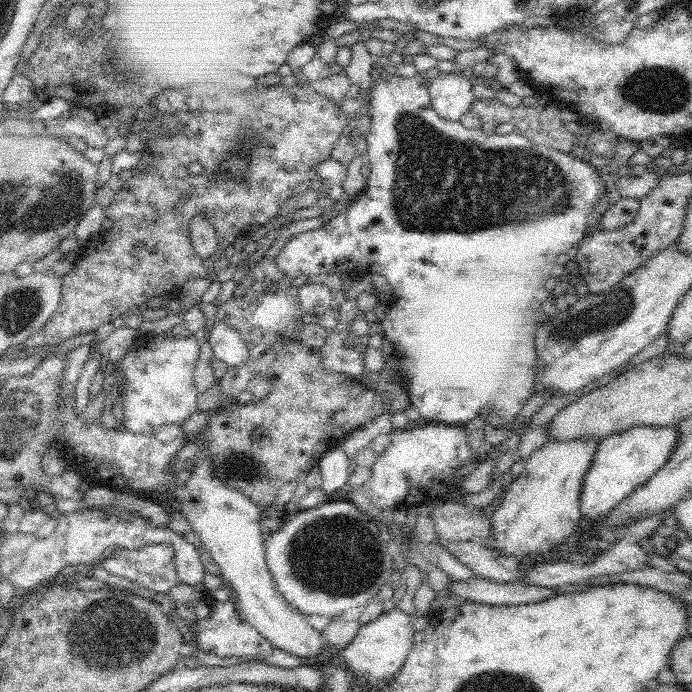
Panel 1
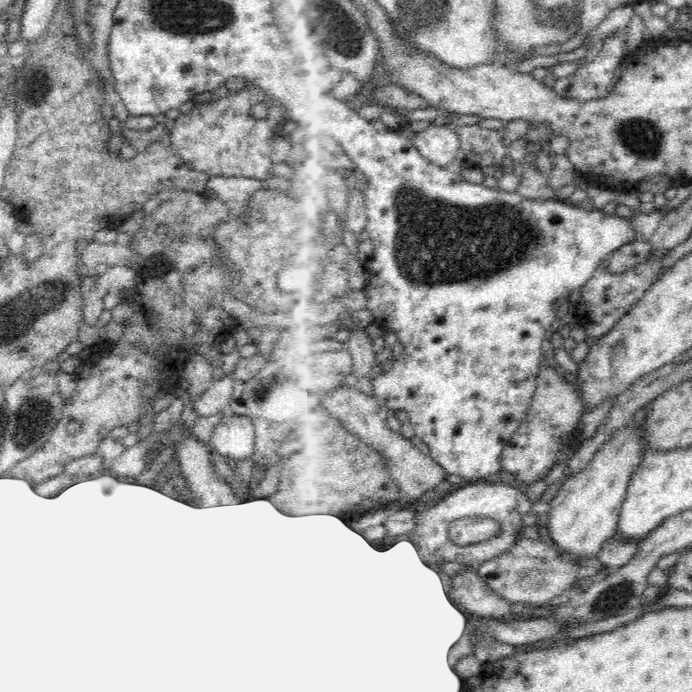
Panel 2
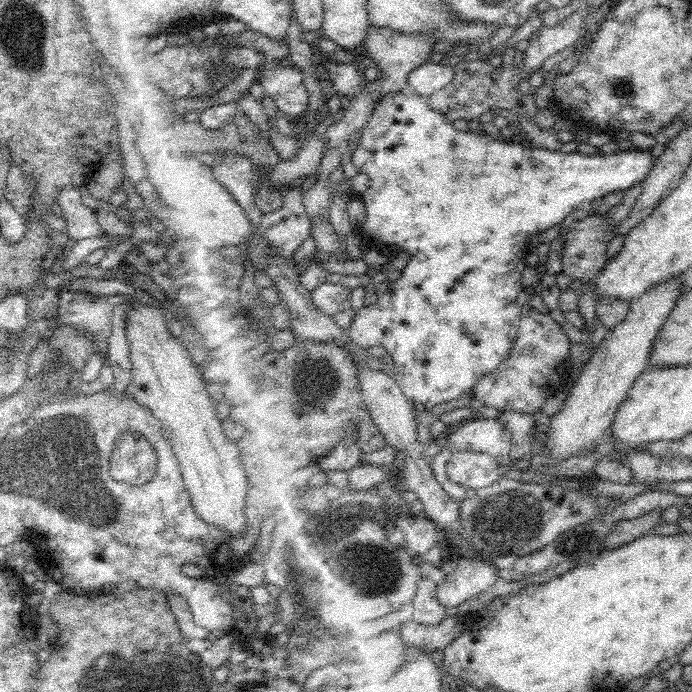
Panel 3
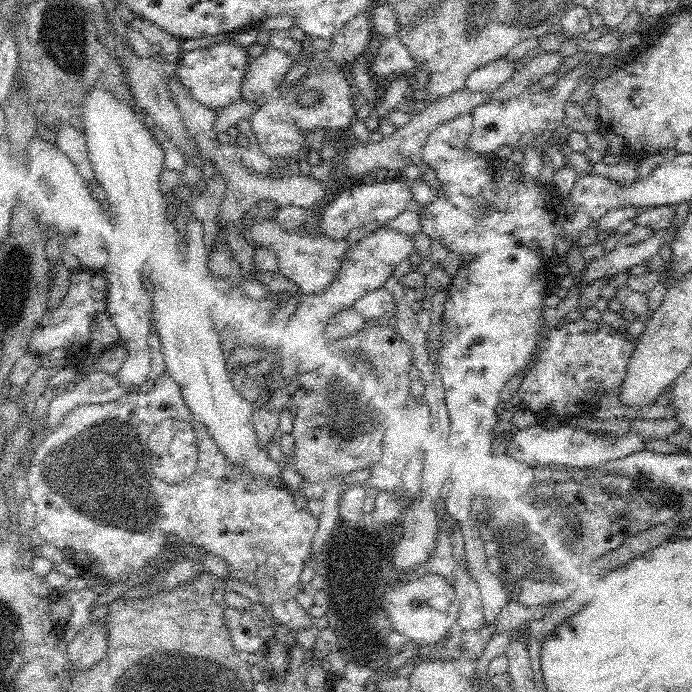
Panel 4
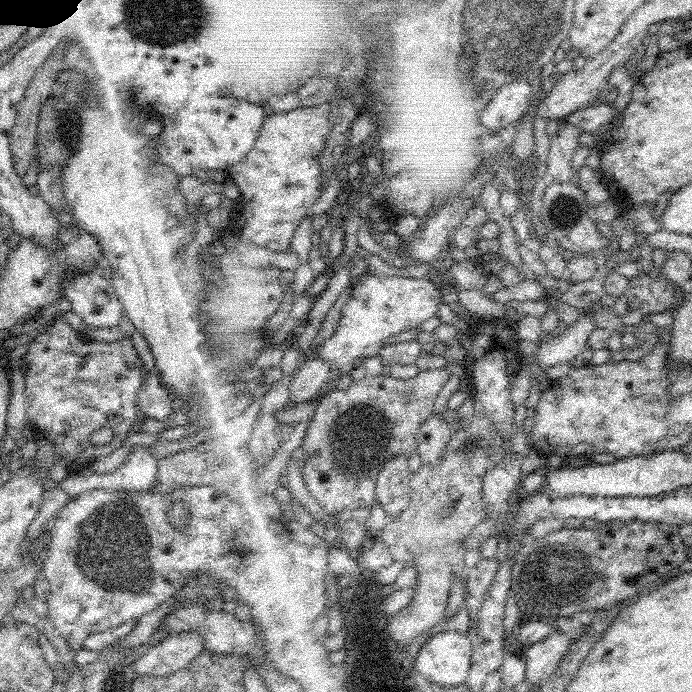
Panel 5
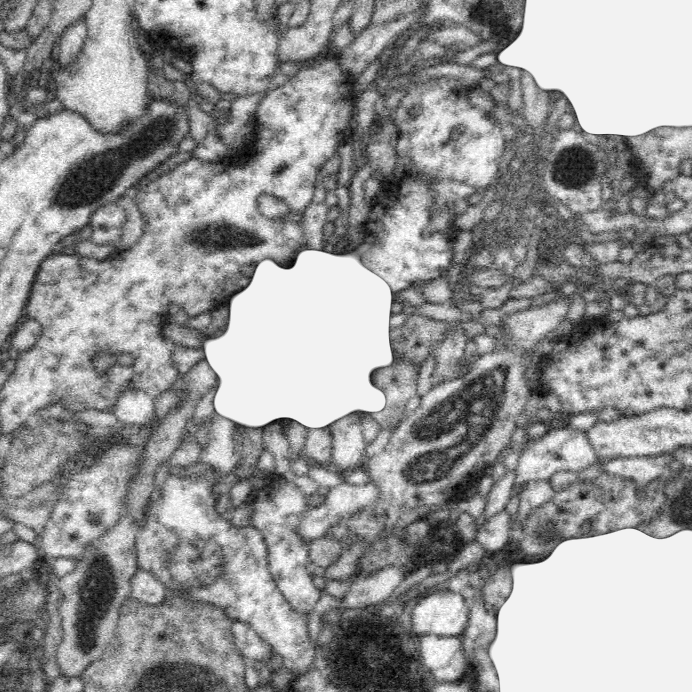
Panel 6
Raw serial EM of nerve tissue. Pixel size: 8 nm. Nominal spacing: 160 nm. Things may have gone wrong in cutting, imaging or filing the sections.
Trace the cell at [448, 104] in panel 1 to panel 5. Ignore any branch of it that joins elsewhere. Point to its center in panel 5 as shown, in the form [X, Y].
[510, 103]

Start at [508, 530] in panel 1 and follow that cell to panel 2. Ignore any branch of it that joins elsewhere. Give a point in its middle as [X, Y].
[583, 518]

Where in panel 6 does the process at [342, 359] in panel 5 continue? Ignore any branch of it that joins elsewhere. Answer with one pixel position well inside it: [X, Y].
[398, 250]

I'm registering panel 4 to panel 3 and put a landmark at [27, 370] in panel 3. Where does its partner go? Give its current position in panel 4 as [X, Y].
[66, 373]

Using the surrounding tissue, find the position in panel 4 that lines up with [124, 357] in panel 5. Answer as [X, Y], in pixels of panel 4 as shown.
[130, 283]

